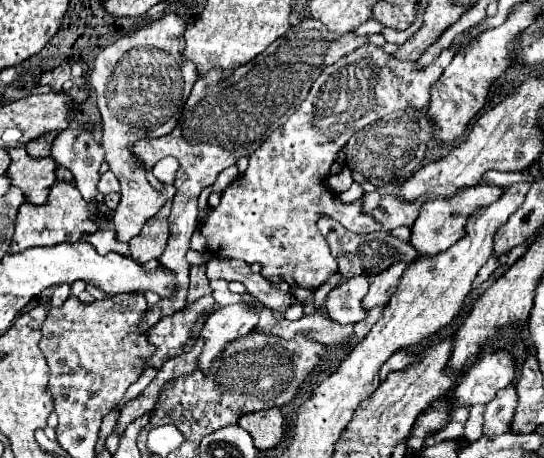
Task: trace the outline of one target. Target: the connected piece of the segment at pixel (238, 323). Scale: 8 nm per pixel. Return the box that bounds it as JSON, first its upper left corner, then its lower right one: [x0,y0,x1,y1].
[197,304,259,372]

